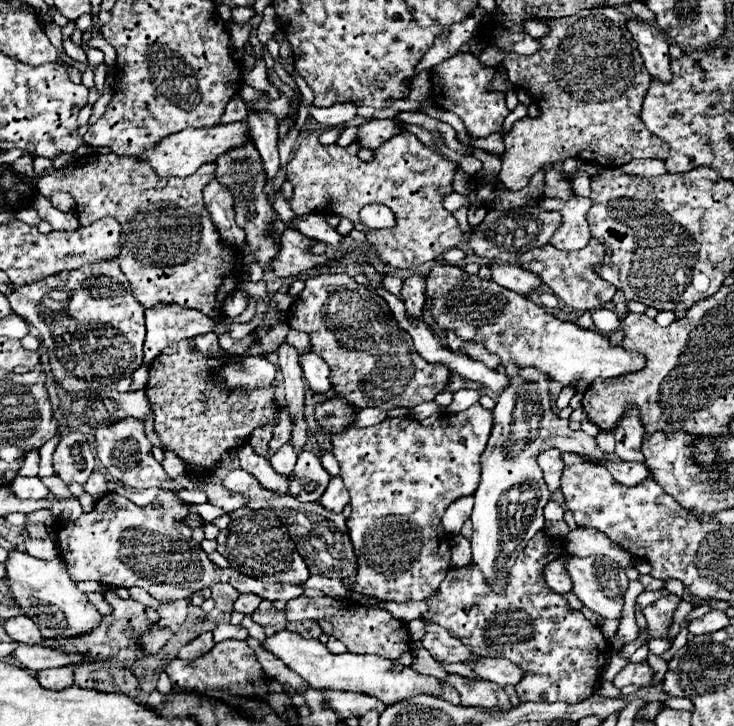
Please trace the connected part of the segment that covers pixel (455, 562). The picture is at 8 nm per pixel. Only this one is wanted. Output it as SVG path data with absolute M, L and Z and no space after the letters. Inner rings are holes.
M457 534L451 542L451 568L461 568L467 564L471 564L471 542L463 534Z

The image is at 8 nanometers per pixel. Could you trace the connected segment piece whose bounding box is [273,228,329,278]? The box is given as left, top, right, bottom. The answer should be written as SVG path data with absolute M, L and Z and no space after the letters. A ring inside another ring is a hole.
M283 230L281 232L281 250L277 254L277 262L273 262L275 276L287 278L293 274L301 274L313 266L325 264L329 258L327 256L315 256L309 252L311 240L305 238L297 230Z

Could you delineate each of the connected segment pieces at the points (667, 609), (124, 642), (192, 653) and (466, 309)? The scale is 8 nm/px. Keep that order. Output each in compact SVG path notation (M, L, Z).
M677 594L661 596L655 604L647 606L643 610L643 616L647 618L647 630L651 632L651 638L669 638L669 628L673 624L673 612L677 610L681 598Z
M107 594L105 602L113 608L109 616L103 616L101 624L91 632L71 638L43 638L41 646L57 648L59 652L79 652L85 656L85 664L73 664L75 670L75 686L79 688L95 688L99 692L121 692L131 698L137 696L137 678L133 674L133 664L143 656L143 648L139 644L139 636L149 632L155 622L147 618L145 606L135 600L123 600L115 594Z
M203 632L203 634L197 636L195 640L191 640L187 646L183 646L177 656L183 658L183 660L191 660L191 658L197 658L197 656L207 654L213 646L215 646L213 634L211 634L211 632Z
M433 266L431 276L427 276L425 294L431 298L429 312L439 330L453 330L463 340L483 344L501 360L501 364L513 362L521 368L533 366L563 386L579 380L593 382L595 378L621 376L641 370L645 364L641 354L611 346L599 332L583 330L573 322L563 322L535 304L529 296L501 288L493 280L481 280L477 274L467 274L459 266Z

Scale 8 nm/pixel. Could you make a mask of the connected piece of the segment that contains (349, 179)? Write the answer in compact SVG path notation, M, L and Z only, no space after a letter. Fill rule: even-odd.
M313 132L305 136L295 154L293 160L287 164L287 180L293 184L293 200L289 206L297 216L305 214L323 214L323 216L345 216L349 218L357 230L363 230L367 236L369 246L379 254L379 260L393 268L411 268L419 266L423 262L435 260L441 254L445 254L451 248L457 248L465 234L459 228L459 222L455 216L443 208L443 200L453 192L453 176L457 172L457 164L435 152L433 148L425 146L415 134L403 132L401 136L395 136L393 140L381 144L381 148L375 150L375 156L371 162L361 162L357 158L357 142L351 142L349 146L341 148L337 144L323 146L319 144L319 134ZM365 204L385 204L395 214L397 224L387 230L371 230L359 222L359 210Z

